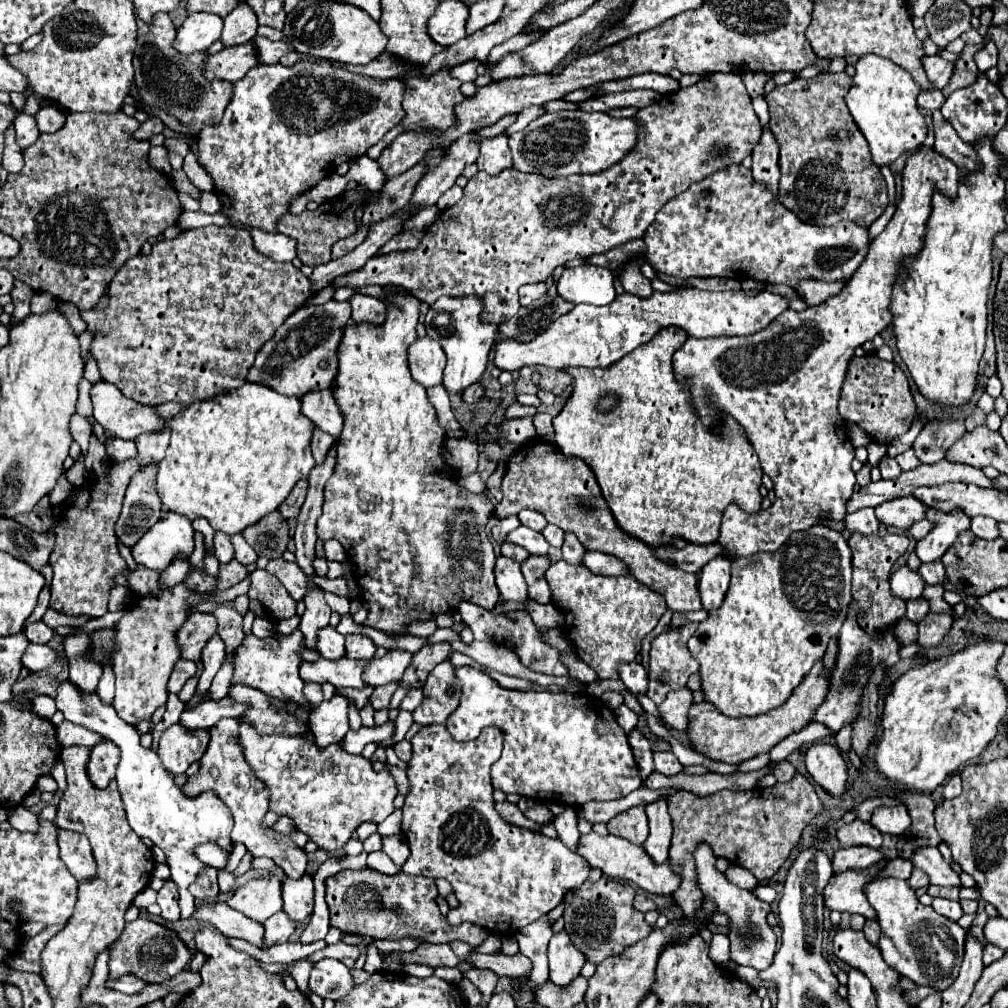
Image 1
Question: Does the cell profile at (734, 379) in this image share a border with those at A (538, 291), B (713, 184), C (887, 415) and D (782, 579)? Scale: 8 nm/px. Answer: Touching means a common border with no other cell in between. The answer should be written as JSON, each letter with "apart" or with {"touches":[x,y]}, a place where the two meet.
{"A":"apart","B":{"touches":[860,263]},"C":{"touches":[839,394]},"D":{"touches":[799,530]}}

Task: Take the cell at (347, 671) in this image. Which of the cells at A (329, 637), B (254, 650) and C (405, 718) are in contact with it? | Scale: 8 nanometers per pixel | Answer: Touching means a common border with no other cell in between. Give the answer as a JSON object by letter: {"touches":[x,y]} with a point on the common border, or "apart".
{"A":{"touches":[332,659]},"B":{"touches":[299,673]},"C":"apart"}

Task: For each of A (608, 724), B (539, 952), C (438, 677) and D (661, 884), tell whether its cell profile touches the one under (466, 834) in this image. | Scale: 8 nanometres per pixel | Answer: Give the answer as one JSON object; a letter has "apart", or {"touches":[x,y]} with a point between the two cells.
{"A":{"touches":[475,738]},"B":{"touches":[530,923]},"C":{"touches":[433,724]},"D":{"touches":[583,859]}}

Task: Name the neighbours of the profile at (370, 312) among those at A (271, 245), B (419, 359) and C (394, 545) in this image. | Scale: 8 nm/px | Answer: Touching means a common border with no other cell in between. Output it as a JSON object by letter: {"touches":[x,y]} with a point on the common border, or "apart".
{"A":"apart","B":"apart","C":{"touches":[371,322]}}

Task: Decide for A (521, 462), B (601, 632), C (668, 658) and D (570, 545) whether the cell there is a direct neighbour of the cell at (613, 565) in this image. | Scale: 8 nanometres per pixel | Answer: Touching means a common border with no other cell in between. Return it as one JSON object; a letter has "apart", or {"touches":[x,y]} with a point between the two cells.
{"A":{"touches":[614,556]},"B":{"touches":[604,574]},"C":"apart","D":{"touches":[583,557]}}

